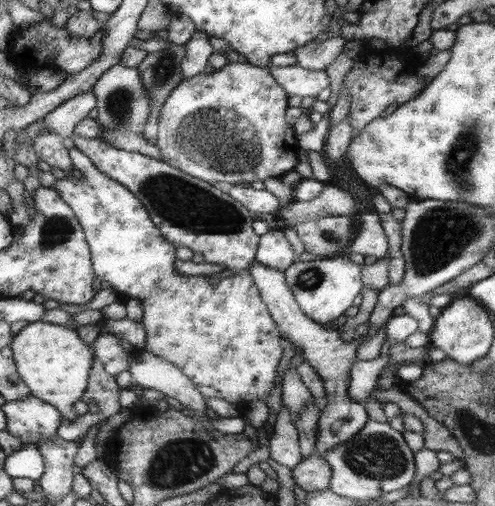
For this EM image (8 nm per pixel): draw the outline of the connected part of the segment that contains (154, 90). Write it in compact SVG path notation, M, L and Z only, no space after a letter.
M159 30L156 32L156 35L166 39L169 42L168 47L147 53L144 56L143 61L137 65L137 71L139 71L139 79L141 79L141 83L143 83L143 89L145 89L147 97L151 99L151 104L149 104L151 109L148 111L148 115L144 120L145 124L143 124L143 138L145 138L147 142L151 142L151 144L155 144L157 121L161 105L163 105L163 101L165 101L165 97L169 95L170 90L182 80L180 64L185 57L185 47L183 47L183 45L175 45L175 43L171 43L171 41L167 39L166 30Z

